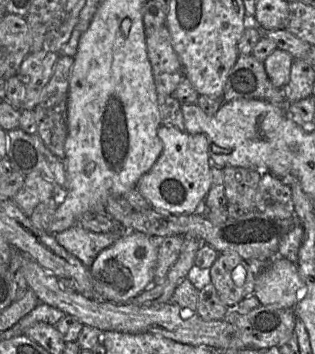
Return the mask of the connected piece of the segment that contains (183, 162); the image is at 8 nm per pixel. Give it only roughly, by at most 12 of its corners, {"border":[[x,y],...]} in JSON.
{"border":[[161,125],[163,151],[136,188],[155,209],[196,211],[209,141]]}

